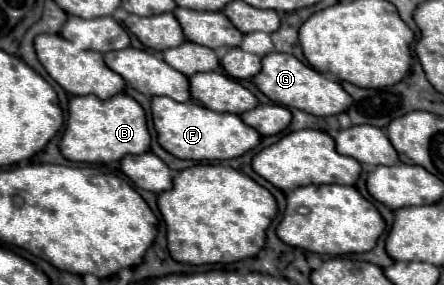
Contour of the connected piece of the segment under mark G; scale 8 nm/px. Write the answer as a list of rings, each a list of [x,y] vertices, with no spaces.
[[[282,52],[266,54],[262,58],[262,70],[252,80],[258,86],[258,90],[276,104],[286,108],[298,108],[314,116],[334,116],[346,112],[348,106],[352,104],[350,94],[340,86],[338,80],[328,78],[326,74],[302,64],[292,54],[282,54]]]

